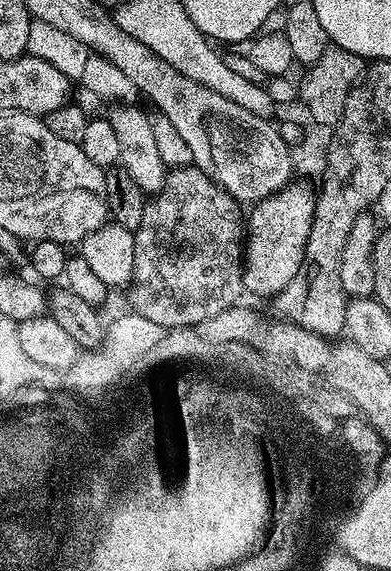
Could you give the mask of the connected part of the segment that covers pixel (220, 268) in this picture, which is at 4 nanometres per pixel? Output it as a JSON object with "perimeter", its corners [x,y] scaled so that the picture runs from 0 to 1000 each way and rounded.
{"perimeter":[[[478,292],[471,296],[435,296],[422,308],[414,331],[399,342],[386,343],[363,361],[363,382],[350,401],[340,403],[343,410],[343,482],[327,501],[332,511],[332,527],[340,546],[353,548],[371,559],[384,559],[389,566],[414,569],[430,576],[460,576],[476,571],[514,573],[524,562],[537,562],[563,545],[591,539],[609,518],[621,518],[624,508],[619,499],[621,475],[621,441],[624,441],[624,387],[609,382],[611,361],[598,347],[583,343],[570,331],[558,326],[542,312],[519,303],[514,296]]]}

